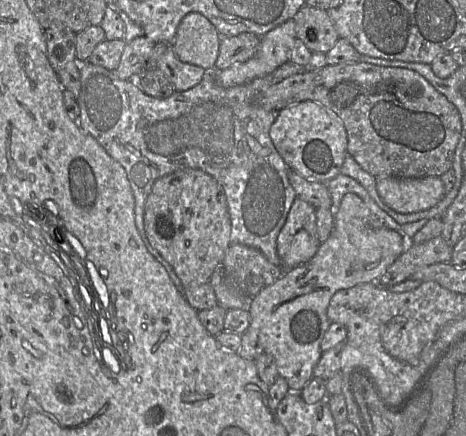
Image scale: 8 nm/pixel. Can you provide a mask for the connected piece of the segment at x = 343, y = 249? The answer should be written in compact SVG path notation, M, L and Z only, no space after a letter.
M347 193L335 214L334 227L328 239L321 243L314 257L305 264L285 270L273 284L263 288L249 299L247 311L250 317L248 329L256 330L264 353L274 357L277 371L289 386L290 391L300 393L313 378L313 369L319 361L320 348L325 332L331 325L327 308L333 295L342 289L358 284L378 282L386 270L407 248L407 242L397 231L370 226L370 210L355 193Z

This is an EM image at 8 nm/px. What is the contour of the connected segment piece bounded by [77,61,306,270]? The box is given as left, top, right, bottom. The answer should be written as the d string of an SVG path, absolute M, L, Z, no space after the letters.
M88 61L79 62L79 66L80 66L81 89L80 89L79 96L77 98L79 108L80 108L80 114L79 114L79 117L77 118L77 122L80 128L85 133L95 138L95 140L107 151L107 153L114 160L120 163L121 166L124 168L132 193L133 193L133 197L134 197L134 216L135 216L135 225L138 230L138 233L141 239L143 240L143 243L145 247L148 249L148 251L154 257L158 258L159 261L164 265L164 267L166 267L167 270L172 270L172 268L152 248L146 236L146 232L144 228L145 202L151 192L154 182L157 179L165 175L171 174L177 170L186 169L186 168L200 169L204 171L205 173L209 174L210 176L212 176L222 186L225 196L226 196L228 213L229 213L229 218L230 218L230 223L231 223L231 232L230 232L231 244L242 244L245 246L256 248L260 250L263 253L263 255L271 263L278 266L281 265L281 260L277 254L277 247L276 247L277 237L280 230L282 229L283 225L286 222L290 208L297 196L293 187L291 186L288 180L289 167L287 166L287 164L284 162L282 157L279 155L279 153L275 149L273 142L269 136L270 128L277 117L278 111L266 110L256 105L256 97L260 92L266 90L270 86L277 84L292 75L303 73L306 70L305 67L298 66L291 62L287 62L266 76L256 78L242 85L237 85L237 86L228 87L228 88L221 87L220 85L217 84L216 78L215 78L216 68L213 68L212 70L206 70L202 81L196 86L194 86L193 88L186 91L181 91L181 92L175 91L174 94L168 98L156 98L156 97L152 97L145 94L142 91L142 89L139 87L136 79L121 80L116 75L115 71L107 70L104 67L91 64Z

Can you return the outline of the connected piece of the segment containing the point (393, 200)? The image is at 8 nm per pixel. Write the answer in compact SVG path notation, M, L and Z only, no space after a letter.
M438 176L421 178L376 177L382 200L393 210L409 214L435 206L445 194L445 186Z

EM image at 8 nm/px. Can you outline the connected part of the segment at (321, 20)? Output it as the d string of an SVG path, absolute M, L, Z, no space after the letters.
M304 6L294 17L296 35L312 53L326 54L340 38L328 13Z

